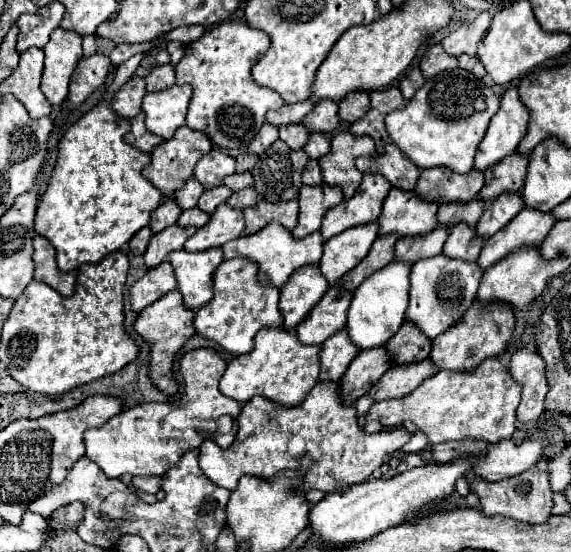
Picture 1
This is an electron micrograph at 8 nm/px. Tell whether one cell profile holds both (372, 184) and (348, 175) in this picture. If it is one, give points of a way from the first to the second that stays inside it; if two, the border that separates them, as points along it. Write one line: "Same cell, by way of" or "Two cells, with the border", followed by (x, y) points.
Two cells, with the border (344, 200), (349, 200), (355, 195), (355, 191), (362, 183), (364, 174)

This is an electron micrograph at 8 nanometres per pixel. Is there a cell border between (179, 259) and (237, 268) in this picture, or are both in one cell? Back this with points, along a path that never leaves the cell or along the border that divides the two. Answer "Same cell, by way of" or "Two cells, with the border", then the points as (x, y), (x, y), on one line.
Two cells, with the border (194, 310), (199, 310), (213, 298), (213, 275), (217, 267), (224, 260)

